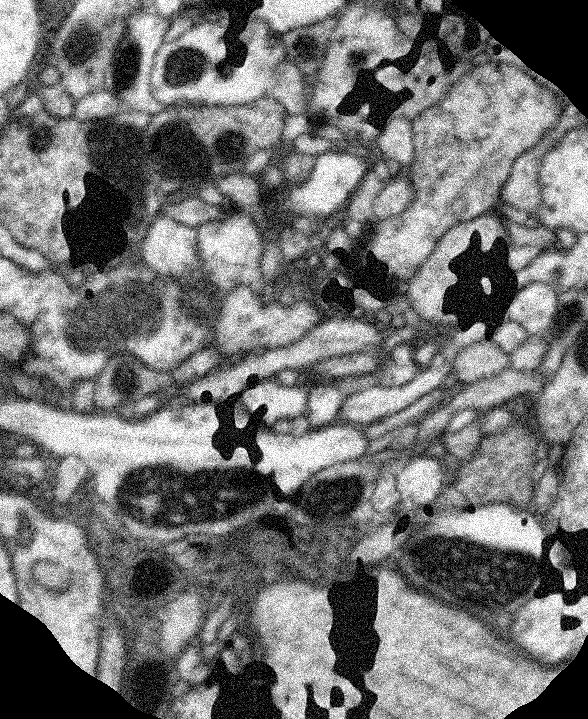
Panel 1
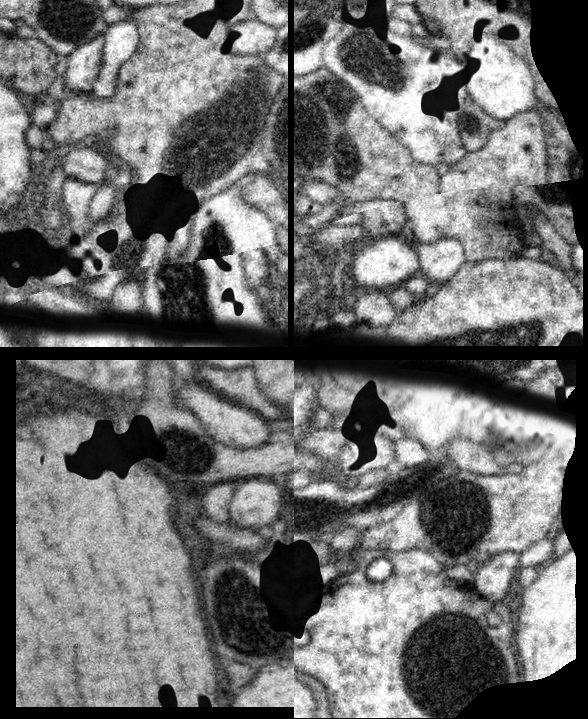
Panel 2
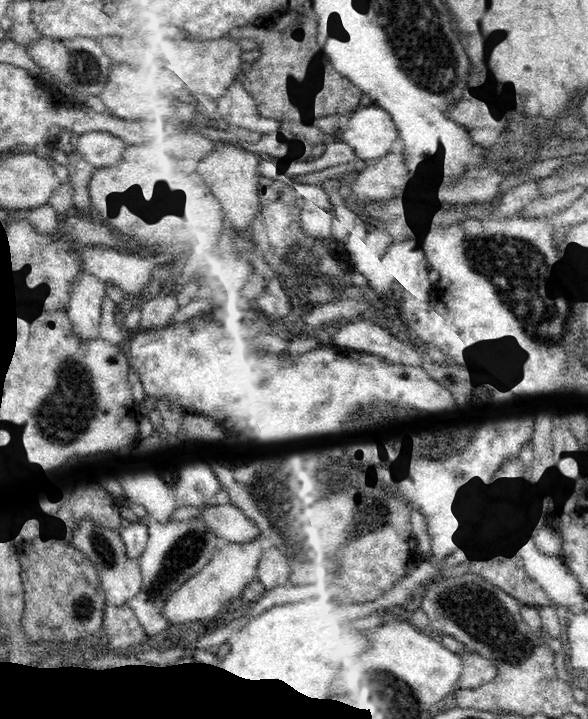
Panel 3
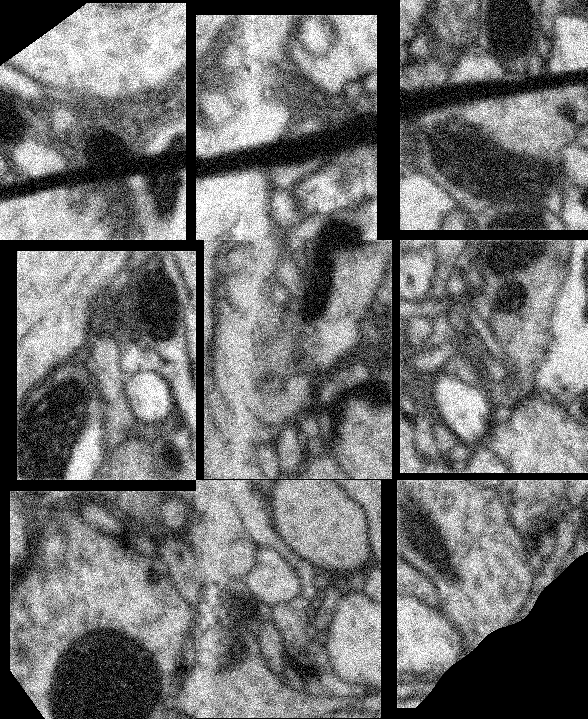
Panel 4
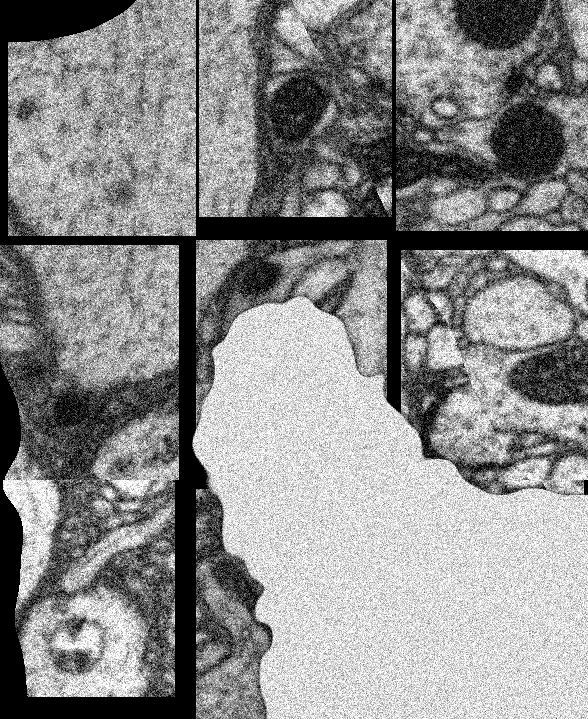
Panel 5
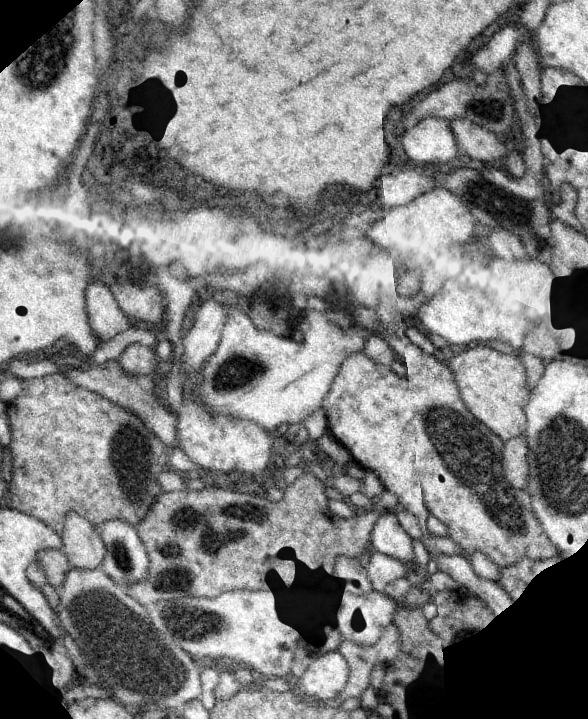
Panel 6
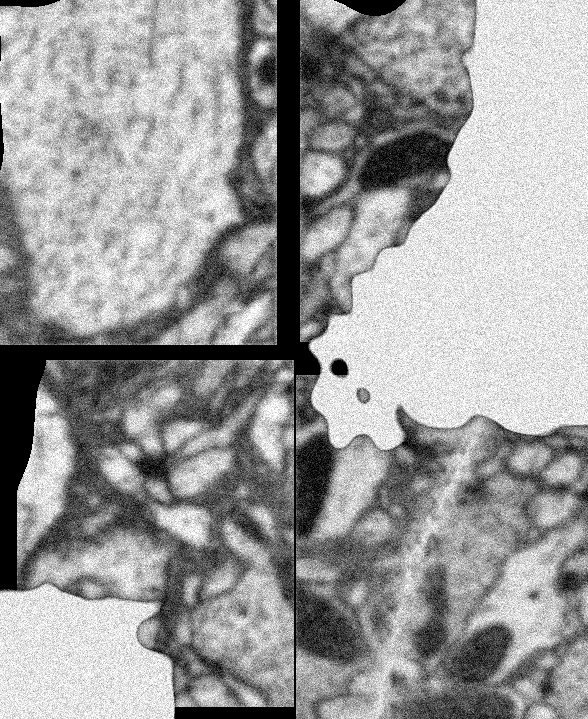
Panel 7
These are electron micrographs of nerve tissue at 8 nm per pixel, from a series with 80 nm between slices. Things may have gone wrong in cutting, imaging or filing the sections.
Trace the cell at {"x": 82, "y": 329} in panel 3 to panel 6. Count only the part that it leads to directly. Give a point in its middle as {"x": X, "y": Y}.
{"x": 382, "y": 570}

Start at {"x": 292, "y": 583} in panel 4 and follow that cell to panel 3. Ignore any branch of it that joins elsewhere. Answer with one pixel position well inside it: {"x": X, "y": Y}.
{"x": 126, "y": 92}

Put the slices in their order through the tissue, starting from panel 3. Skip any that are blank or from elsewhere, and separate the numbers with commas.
3, 1, 4, 2, 5, 7, 6

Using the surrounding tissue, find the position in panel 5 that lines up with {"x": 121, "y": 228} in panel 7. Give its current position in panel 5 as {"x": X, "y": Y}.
{"x": 131, "y": 298}

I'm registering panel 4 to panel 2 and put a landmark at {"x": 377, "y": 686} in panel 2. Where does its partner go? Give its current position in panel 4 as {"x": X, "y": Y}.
{"x": 58, "y": 625}

